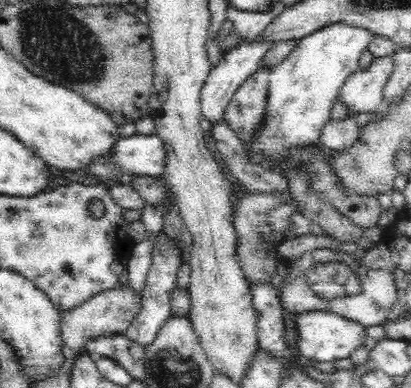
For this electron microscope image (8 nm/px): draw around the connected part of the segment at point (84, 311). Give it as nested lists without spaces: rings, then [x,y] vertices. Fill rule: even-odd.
[[[119,283],[109,291],[90,297],[77,307],[61,313],[58,325],[58,341],[65,357],[82,351],[87,343],[93,339],[107,337],[107,335],[122,334],[137,315],[141,299],[134,299],[134,293],[127,286]]]

